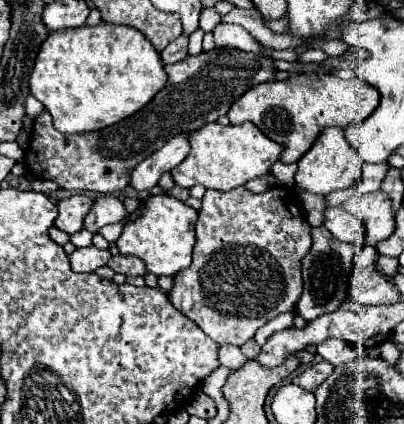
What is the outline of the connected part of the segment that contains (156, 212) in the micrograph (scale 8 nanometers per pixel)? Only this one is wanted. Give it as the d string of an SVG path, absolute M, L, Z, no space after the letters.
M149 195L141 199L141 215L127 223L121 237L115 241L121 255L135 255L145 261L145 267L153 275L175 275L191 263L191 249L195 245L195 221L197 211L171 195Z

